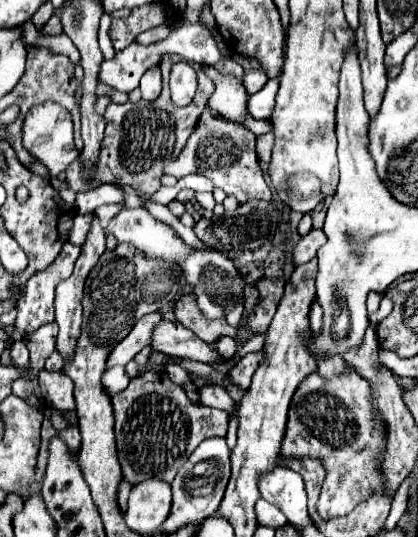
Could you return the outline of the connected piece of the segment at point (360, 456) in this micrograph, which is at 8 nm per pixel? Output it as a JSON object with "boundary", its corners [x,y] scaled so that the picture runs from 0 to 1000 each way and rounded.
{"boundary":[[[749,693],[744,700],[734,700],[734,708],[720,711],[720,719],[711,723],[711,730],[696,745],[687,804],[682,804],[672,845],[682,857],[696,857],[696,853],[768,857],[768,864],[782,879],[782,927],[787,927],[778,965],[825,961],[854,939],[888,927],[902,912],[916,909],[921,898],[916,898],[916,883],[907,872],[907,849],[921,845],[926,808],[931,808],[931,797],[902,764],[888,711],[868,708],[859,696],[830,696],[830,700],[821,696],[801,708],[773,708],[768,700],[758,700],[758,693]]]}

